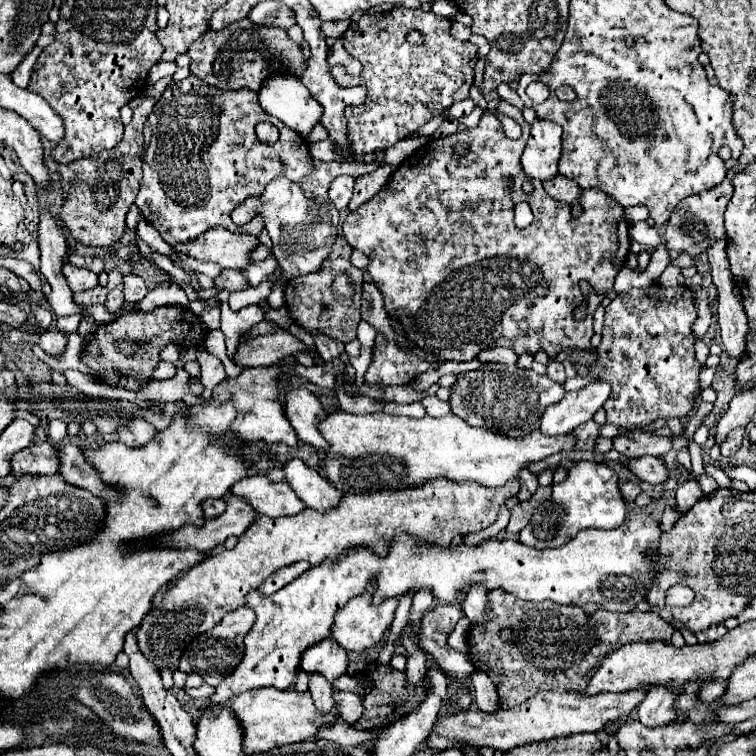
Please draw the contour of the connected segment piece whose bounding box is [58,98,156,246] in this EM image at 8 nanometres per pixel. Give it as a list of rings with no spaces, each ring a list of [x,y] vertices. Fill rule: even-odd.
[[[144,98],[138,108],[134,108],[134,118],[124,126],[124,138],[116,148],[100,152],[100,156],[90,156],[74,160],[70,164],[60,164],[58,172],[62,176],[62,188],[66,202],[62,206],[62,222],[70,234],[86,246],[110,246],[124,234],[126,212],[138,196],[138,186],[142,180],[142,144],[144,144],[144,122],[152,114],[154,98]]]

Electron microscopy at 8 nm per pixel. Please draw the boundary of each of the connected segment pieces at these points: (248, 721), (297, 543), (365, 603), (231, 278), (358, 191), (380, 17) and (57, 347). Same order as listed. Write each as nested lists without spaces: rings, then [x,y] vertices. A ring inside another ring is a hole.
[[[260,688],[260,690],[244,692],[240,696],[230,698],[224,704],[210,706],[210,714],[218,716],[222,708],[230,708],[232,714],[240,720],[240,726],[244,730],[242,748],[246,754],[262,754],[292,742],[312,740],[322,726],[328,726],[336,720],[336,712],[338,712],[338,708],[334,708],[332,714],[324,716],[314,708],[310,692],[300,694],[296,690],[276,690],[276,688]]]
[[[438,478],[438,480],[432,480],[430,484],[420,486],[420,488],[406,488],[406,490],[394,490],[394,492],[386,490],[386,492],[368,492],[368,494],[346,494],[338,504],[340,508],[334,508],[334,510],[322,512],[322,514],[318,510],[306,508],[300,514],[284,516],[284,518],[260,516],[238,538],[236,548],[232,548],[232,550],[218,548],[216,552],[212,552],[208,558],[204,558],[200,564],[196,564],[192,570],[188,570],[180,580],[176,580],[170,586],[170,590],[162,598],[162,606],[152,608],[148,612],[148,616],[144,616],[142,624],[136,628],[138,648],[144,656],[148,656],[148,660],[152,660],[152,664],[156,664],[156,668],[176,670],[178,660],[184,652],[184,644],[188,644],[200,632],[214,628],[222,620],[224,614],[244,606],[248,592],[256,590],[276,570],[280,570],[288,564],[300,562],[300,560],[306,560],[314,566],[314,564],[324,562],[326,558],[336,558],[336,554],[342,554],[346,548],[352,548],[352,546],[366,546],[366,548],[372,548],[376,554],[384,556],[388,552],[388,544],[390,544],[392,536],[396,536],[400,532],[414,534],[420,540],[428,540],[430,544],[448,546],[454,540],[454,536],[466,536],[466,534],[488,528],[496,520],[500,506],[510,496],[516,496],[518,490],[520,490],[518,480],[508,480],[508,484],[504,484],[500,488],[484,488],[476,482],[456,484],[456,482]]]
[[[364,592],[362,596],[356,596],[352,598],[338,614],[336,614],[336,620],[332,624],[332,632],[330,632],[330,638],[334,642],[338,642],[340,648],[344,648],[346,652],[362,652],[366,648],[372,648],[374,644],[378,644],[384,636],[384,632],[390,628],[392,620],[394,620],[394,610],[398,606],[398,598],[388,598],[384,600],[382,604],[374,606],[370,602],[370,596],[368,592]]]
[[[224,270],[218,278],[216,278],[216,288],[222,290],[242,290],[242,288],[248,288],[248,282],[244,280],[244,274],[240,270]]]
[[[380,166],[376,172],[372,174],[364,174],[360,178],[356,178],[356,186],[354,186],[354,196],[348,204],[348,210],[354,212],[358,206],[362,206],[364,202],[372,200],[372,196],[376,196],[384,184],[388,182],[390,174],[396,170],[396,166]]]
[[[404,6],[364,14],[360,20],[350,22],[348,30],[342,34],[342,44],[354,60],[362,62],[362,72],[360,76],[348,76],[344,66],[334,66],[330,74],[340,86],[364,86],[368,90],[362,106],[346,108],[348,142],[354,154],[362,156],[386,150],[404,140],[410,132],[416,132],[444,108],[468,98],[468,90],[474,82],[478,48],[472,42],[454,40],[450,24],[452,20],[436,16],[434,12]],[[414,30],[424,36],[420,46],[406,40]]]
[[[50,328],[40,333],[40,348],[50,356],[62,356],[66,344],[68,344],[68,334],[60,328]]]

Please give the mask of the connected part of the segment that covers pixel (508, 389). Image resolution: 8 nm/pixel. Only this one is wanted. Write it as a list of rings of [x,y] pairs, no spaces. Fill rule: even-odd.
[[[486,364],[476,372],[458,376],[452,386],[450,406],[456,416],[466,420],[470,426],[484,426],[498,434],[524,436],[540,426],[540,418],[550,404],[556,404],[564,398],[564,388],[540,376],[532,370],[524,370],[518,364]]]

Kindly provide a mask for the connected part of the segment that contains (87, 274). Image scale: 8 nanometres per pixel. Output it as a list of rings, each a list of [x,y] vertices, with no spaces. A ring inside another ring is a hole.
[[[68,262],[62,266],[62,270],[64,270],[64,276],[66,276],[68,286],[70,286],[72,292],[82,292],[82,290],[90,290],[90,288],[98,286],[98,276],[92,274],[90,270],[76,268]]]

